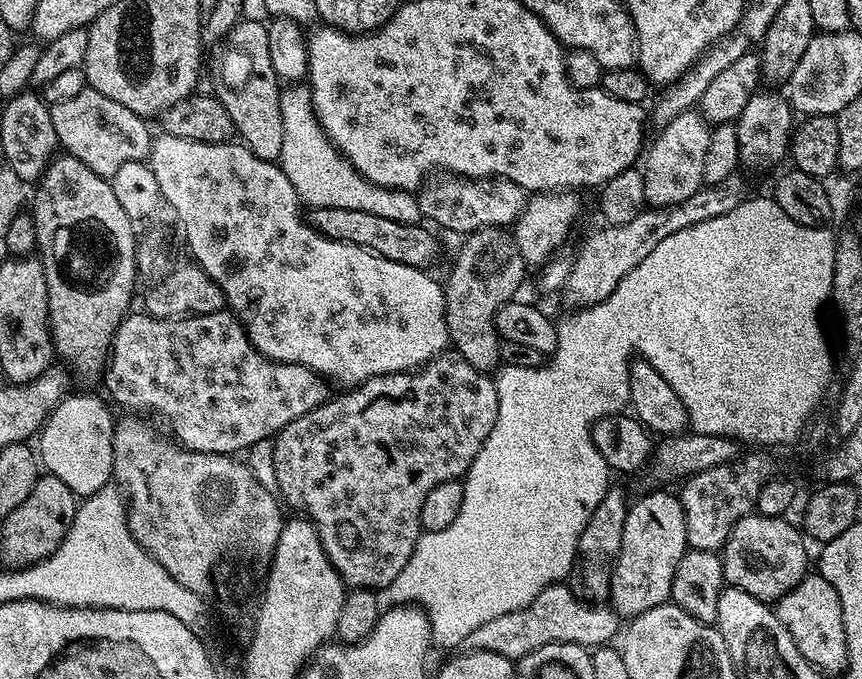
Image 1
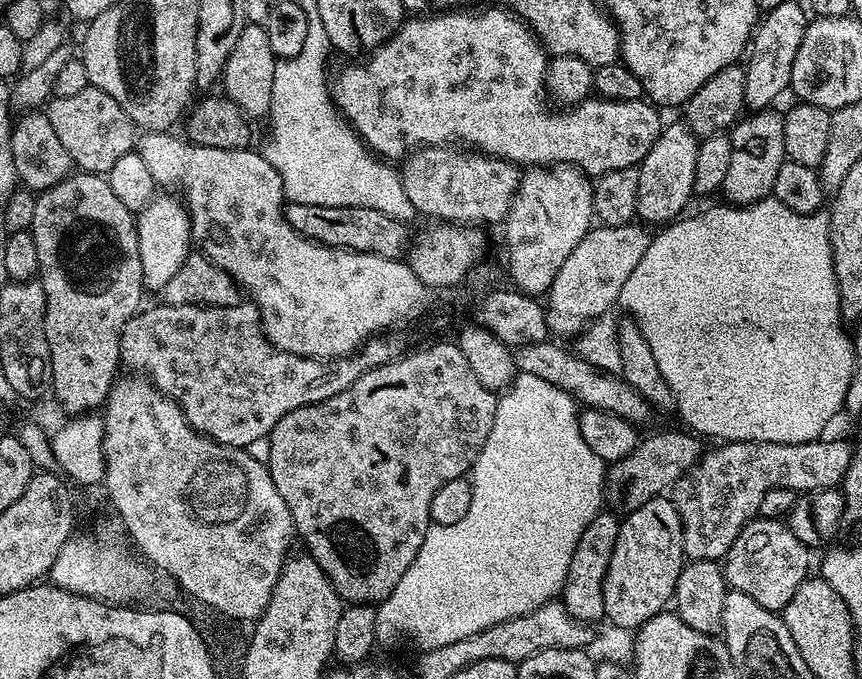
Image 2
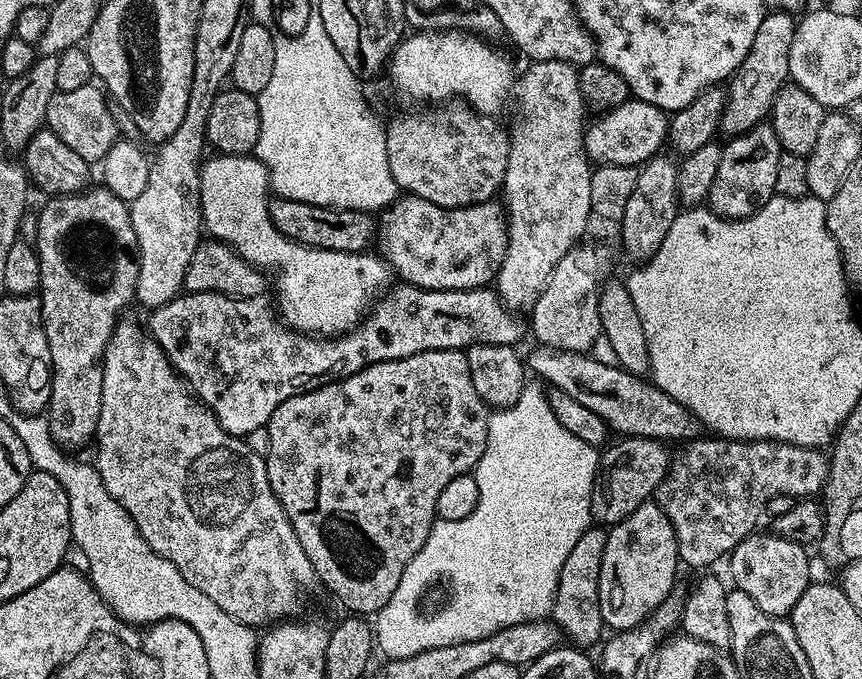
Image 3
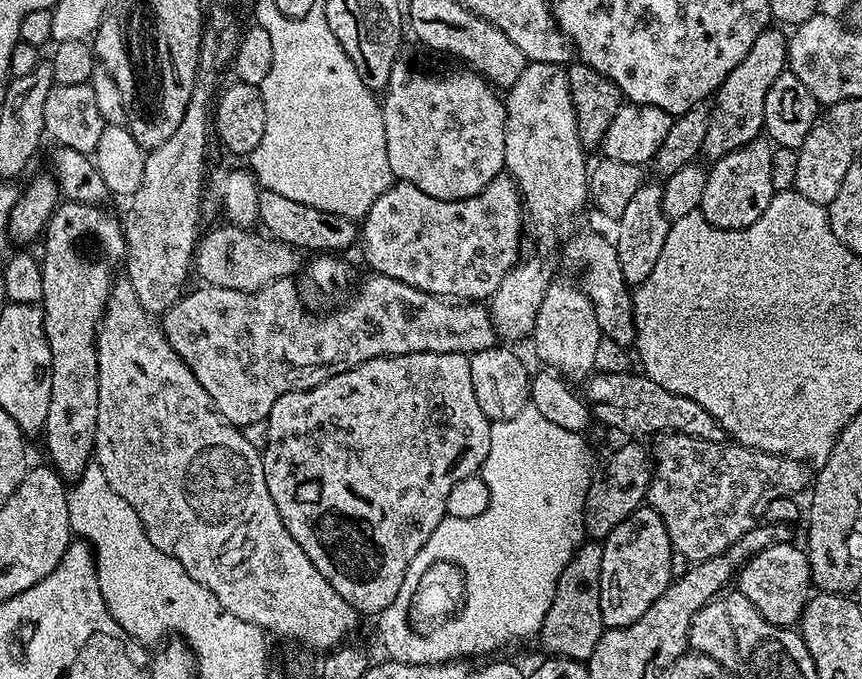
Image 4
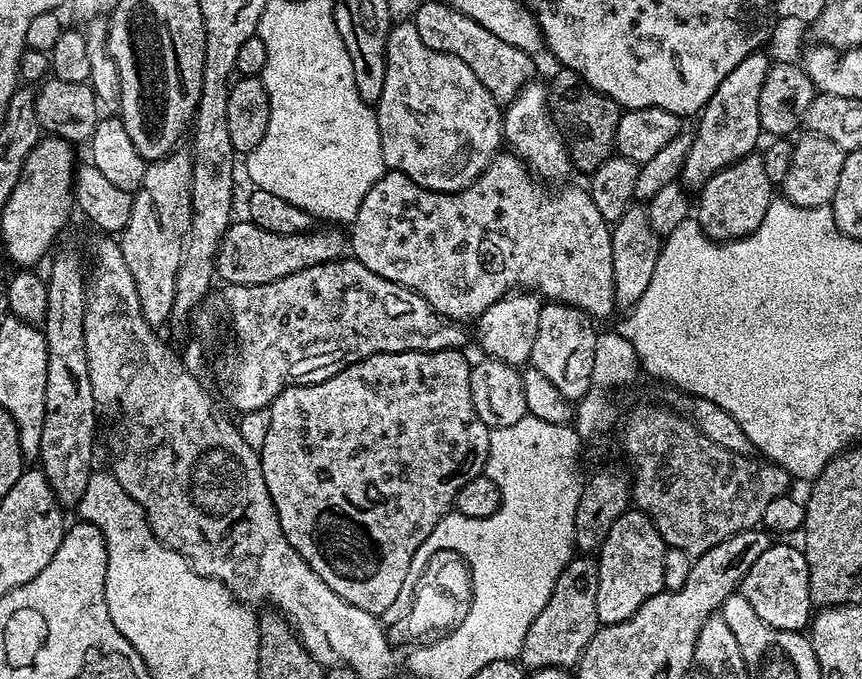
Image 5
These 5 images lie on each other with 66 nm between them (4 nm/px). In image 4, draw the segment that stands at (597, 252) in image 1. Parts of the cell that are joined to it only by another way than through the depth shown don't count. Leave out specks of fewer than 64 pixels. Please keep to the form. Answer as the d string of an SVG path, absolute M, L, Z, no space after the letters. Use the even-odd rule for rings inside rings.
M559 280L549 284L546 298L542 298L542 306L538 306L530 340L536 343L536 352L544 363L541 365L555 370L569 382L584 382L597 367L595 364L600 356L602 333L594 306L579 283Z

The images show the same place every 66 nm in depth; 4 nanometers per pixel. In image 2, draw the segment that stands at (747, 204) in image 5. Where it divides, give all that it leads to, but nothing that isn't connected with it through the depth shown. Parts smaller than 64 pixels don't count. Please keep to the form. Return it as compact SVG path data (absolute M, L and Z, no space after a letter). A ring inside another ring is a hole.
M756 110L748 115L737 120L730 129L732 153L722 196L732 206L757 204L759 200L769 199L772 196L774 178L778 178L778 170L786 159L783 115L779 111L776 113L776 110Z

